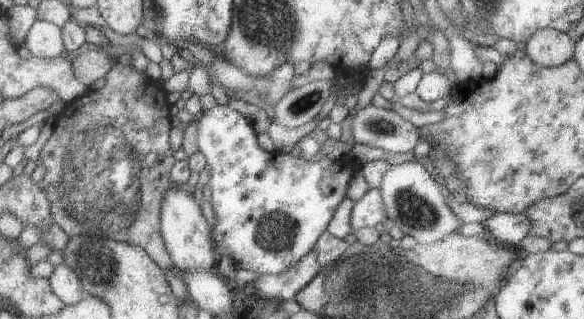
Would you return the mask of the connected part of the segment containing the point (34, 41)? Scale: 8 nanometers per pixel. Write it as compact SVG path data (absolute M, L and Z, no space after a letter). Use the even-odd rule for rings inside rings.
M35 20L24 42L31 54L41 59L54 59L66 54L61 27L49 21Z

